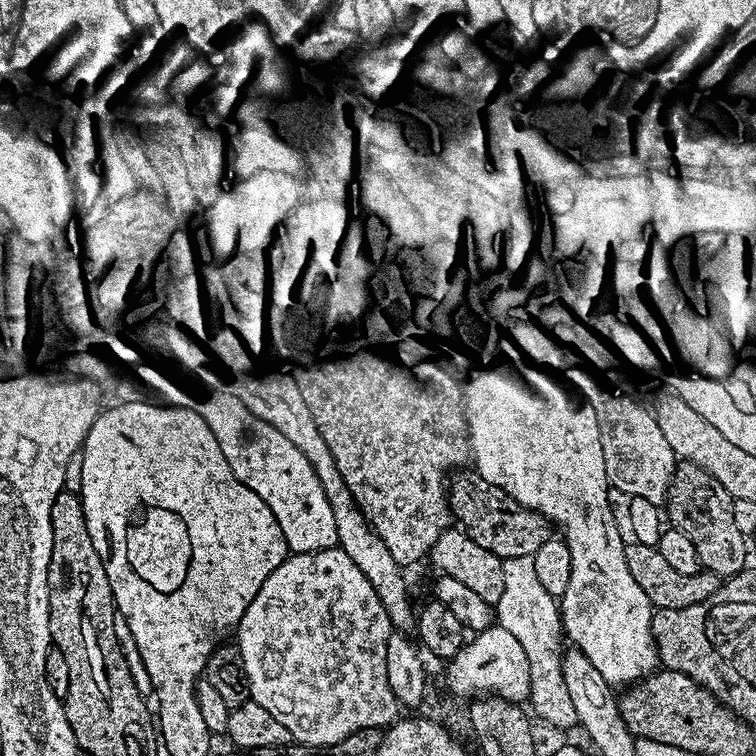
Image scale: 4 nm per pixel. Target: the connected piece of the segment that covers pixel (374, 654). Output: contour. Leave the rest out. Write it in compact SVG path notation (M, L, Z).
M337 546L320 548L317 552L297 552L282 561L274 570L274 574L270 574L270 578L266 578L266 582L262 582L262 586L258 590L258 594L254 594L250 606L246 606L246 614L242 614L240 625L236 627L234 633L234 643L240 649L240 657L244 663L246 692L252 701L258 706L264 707L272 717L278 718L278 722L282 722L282 726L286 726L289 737L295 743L323 746L342 742L348 735L366 727L383 729L401 715L402 705L396 701L396 695L390 690L386 674L386 652L388 640L392 635L394 635L394 629L387 616L386 606L375 593L370 579L366 578L366 574L351 561L350 555Z

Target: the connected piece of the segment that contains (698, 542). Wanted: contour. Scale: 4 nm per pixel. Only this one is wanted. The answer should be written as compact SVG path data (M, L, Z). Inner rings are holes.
M687 462L677 463L672 484L668 487L667 523L679 532L684 532L686 538L694 542L694 550L700 559L701 569L721 578L737 576L749 563L749 541L734 522L732 502L731 494L706 470Z

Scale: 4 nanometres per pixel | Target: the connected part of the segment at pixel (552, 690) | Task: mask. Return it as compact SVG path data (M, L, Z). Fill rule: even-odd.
M532 557L510 558L502 566L502 598L494 606L495 623L502 630L510 630L522 650L526 650L526 662L530 662L530 697L531 711L549 720L552 724L560 724L564 720L564 712L569 718L575 717L576 711L566 690L566 682L562 674L562 625L558 611L557 597L550 595L538 582L538 573L534 571Z

